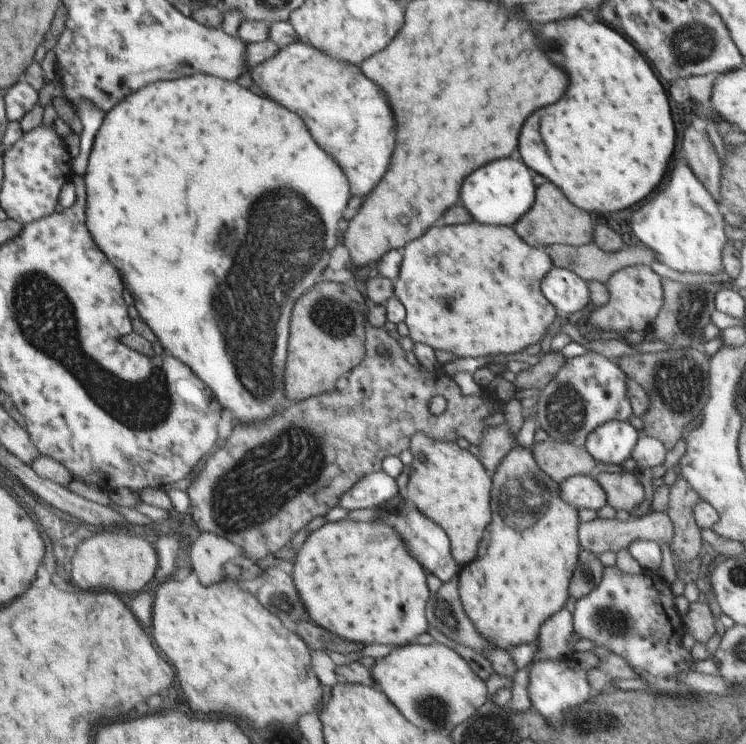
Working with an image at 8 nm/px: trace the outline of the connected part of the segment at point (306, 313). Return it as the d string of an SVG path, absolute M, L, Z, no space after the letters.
M322 281L313 286L294 305L290 320L290 342L286 356L286 388L288 400L300 402L312 396L334 391L336 380L356 368L366 356L366 300L352 283Z

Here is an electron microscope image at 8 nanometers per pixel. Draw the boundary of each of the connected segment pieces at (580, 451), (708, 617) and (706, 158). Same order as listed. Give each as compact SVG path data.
M546 441L532 445L538 468L560 484L571 476L592 476L596 474L595 458L586 450L585 445L570 442Z
M704 599L689 604L689 610L683 617L684 631L694 638L695 642L706 644L716 633L714 616Z
M691 123L684 130L682 138L684 158L698 180L702 180L704 188L718 202L720 197L721 162L706 132L698 131Z

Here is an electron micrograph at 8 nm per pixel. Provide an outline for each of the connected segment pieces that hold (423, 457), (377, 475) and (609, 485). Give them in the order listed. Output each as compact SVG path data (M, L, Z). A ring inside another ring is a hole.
M416 432L411 438L410 452L412 453L411 472L407 485L406 499L418 508L426 518L434 520L448 535L452 556L458 565L464 567L471 563L478 550L478 542L484 534L486 524L490 522L490 490L491 475L487 473L479 457L470 453L466 445L448 440L434 440L425 433Z
M384 471L372 472L343 493L337 506L349 511L374 508L392 500L396 494L399 493L395 478L390 478Z
M601 472L594 480L602 486L607 503L616 511L622 509L631 512L646 498L646 490L633 472Z

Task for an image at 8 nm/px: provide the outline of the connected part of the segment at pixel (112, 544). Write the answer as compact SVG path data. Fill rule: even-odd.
M130 528L104 529L98 534L81 532L81 540L78 544L72 562L72 580L76 578L76 584L80 588L102 588L102 591L112 590L120 596L132 596L138 594L140 588L144 588L158 570L158 556L146 538L133 533Z

